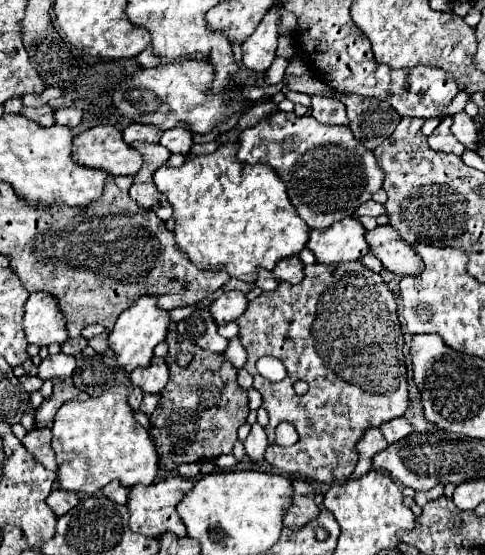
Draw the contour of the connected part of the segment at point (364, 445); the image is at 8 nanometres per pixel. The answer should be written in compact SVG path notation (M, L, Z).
M374 427L374 429L366 429L364 431L364 437L360 437L360 441L358 441L358 455L360 455L360 461L358 461L358 465L356 465L356 469L354 469L354 473L350 475L350 479L356 479L356 477L362 477L362 475L366 475L368 471L370 471L370 467L372 467L372 457L380 451L380 449L386 449L386 441L384 441L384 435L380 433L380 429L378 427Z

